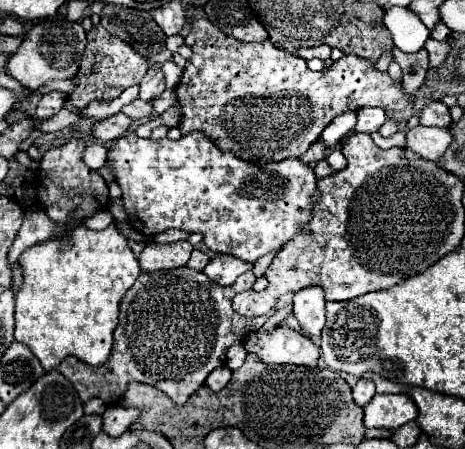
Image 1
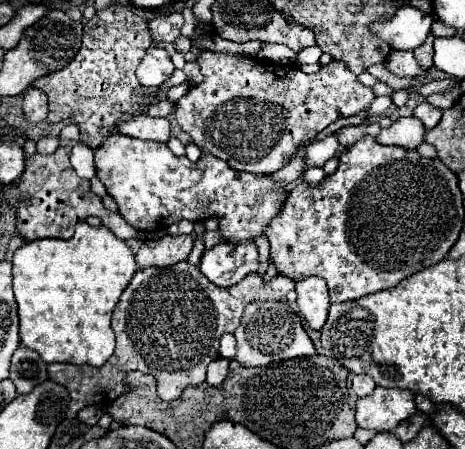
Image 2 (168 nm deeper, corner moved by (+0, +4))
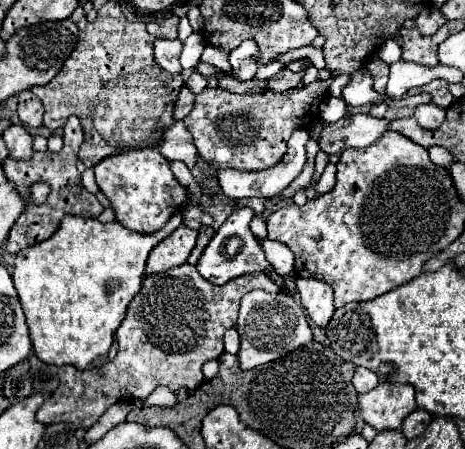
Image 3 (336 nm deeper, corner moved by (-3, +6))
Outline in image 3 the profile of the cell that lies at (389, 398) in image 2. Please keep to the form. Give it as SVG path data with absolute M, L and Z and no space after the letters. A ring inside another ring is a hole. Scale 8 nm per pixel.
M379 384L359 396L361 418L375 430L397 430L417 410L415 390L407 384Z

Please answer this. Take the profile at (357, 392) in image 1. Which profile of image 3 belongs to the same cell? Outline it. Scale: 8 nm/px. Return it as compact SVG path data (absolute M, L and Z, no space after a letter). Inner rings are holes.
M357 368L355 370L355 374L353 374L353 386L355 386L355 390L359 394L373 390L377 384L379 384L379 380L377 380L377 376L371 370L367 370L367 368Z

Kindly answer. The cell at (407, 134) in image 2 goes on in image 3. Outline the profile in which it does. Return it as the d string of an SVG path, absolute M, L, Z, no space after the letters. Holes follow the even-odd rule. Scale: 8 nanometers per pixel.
M351 114L335 124L327 124L319 136L319 148L325 154L341 154L347 148L367 148L383 132L387 132L385 118L373 118L369 114Z

